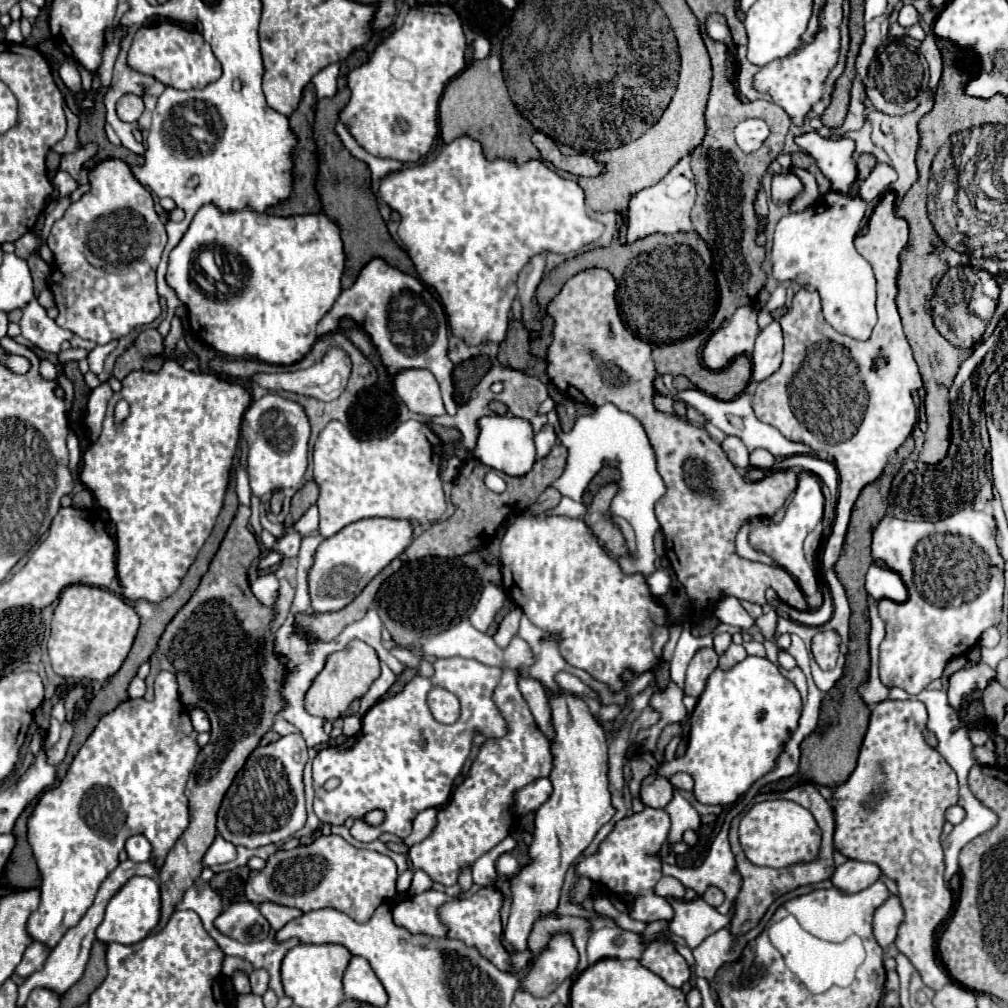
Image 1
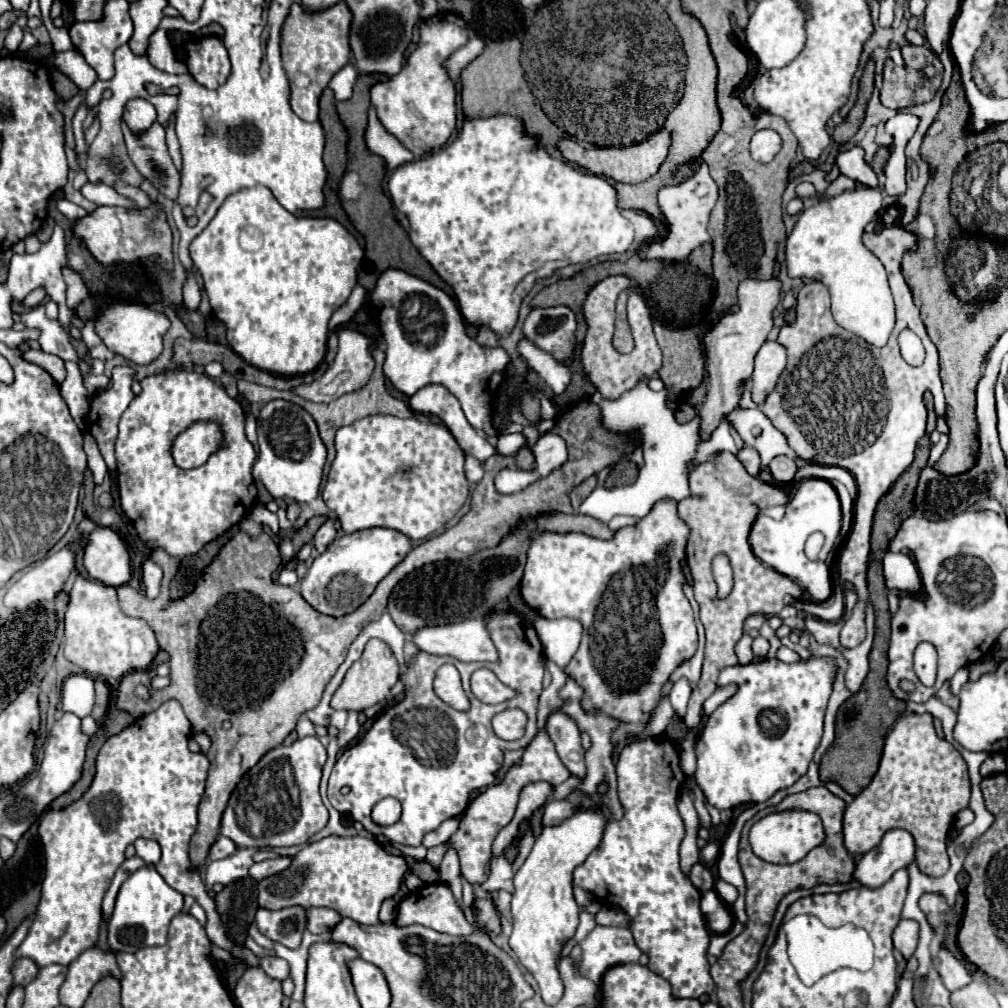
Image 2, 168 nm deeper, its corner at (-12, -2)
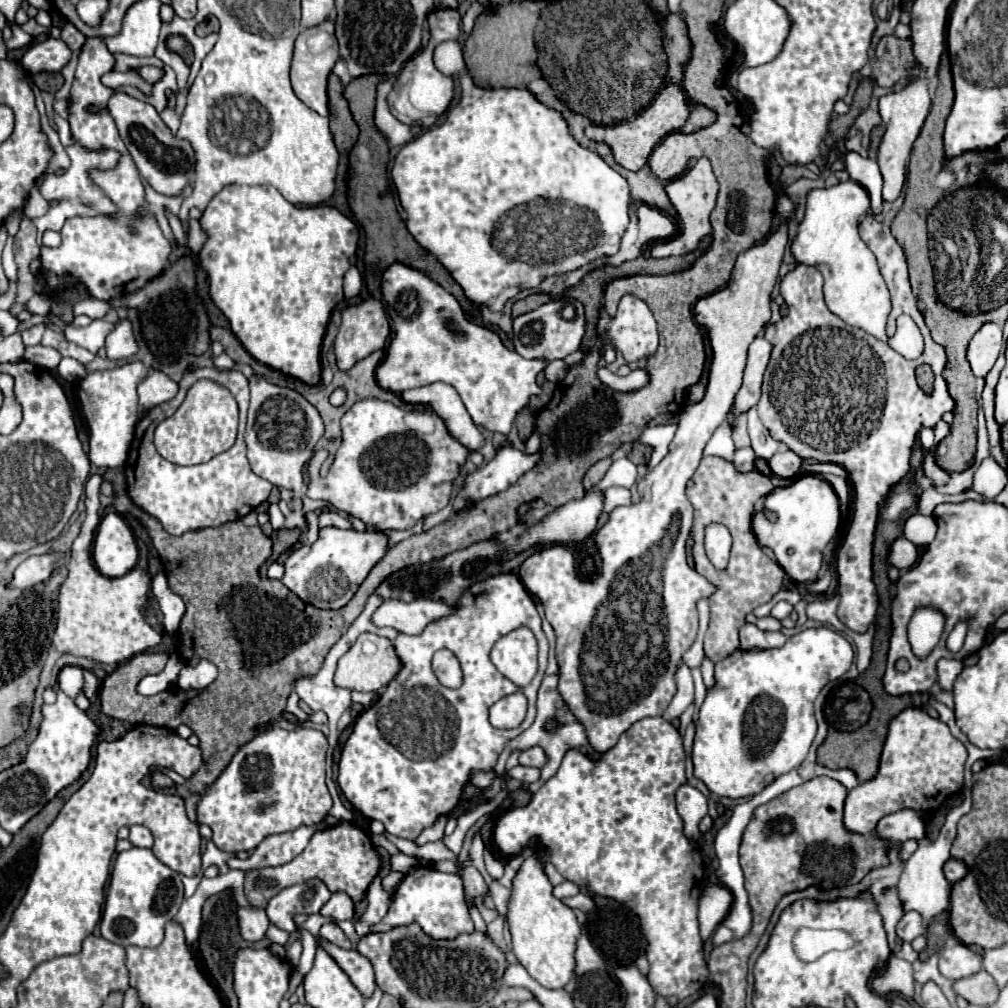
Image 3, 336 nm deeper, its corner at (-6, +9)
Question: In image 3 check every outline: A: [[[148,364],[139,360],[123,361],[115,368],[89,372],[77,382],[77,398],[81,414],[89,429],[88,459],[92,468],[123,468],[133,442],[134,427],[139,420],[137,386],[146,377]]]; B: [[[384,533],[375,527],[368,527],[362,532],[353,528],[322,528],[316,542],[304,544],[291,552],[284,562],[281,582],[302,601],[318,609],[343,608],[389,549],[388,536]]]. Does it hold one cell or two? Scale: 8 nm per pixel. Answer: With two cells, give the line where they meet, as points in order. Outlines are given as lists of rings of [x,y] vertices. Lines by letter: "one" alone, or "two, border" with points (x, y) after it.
A: one
B: one

